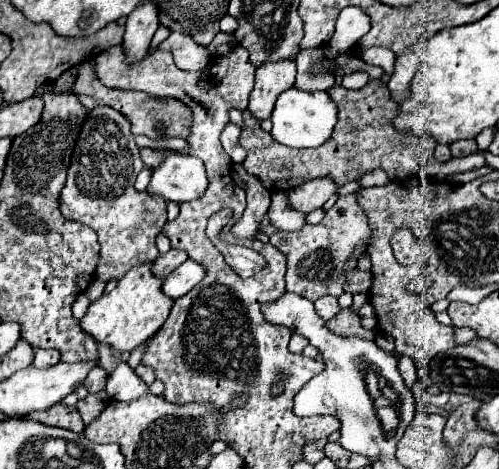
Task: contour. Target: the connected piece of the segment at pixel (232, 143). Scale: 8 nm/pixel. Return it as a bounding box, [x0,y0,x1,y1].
[221,123,245,163]

